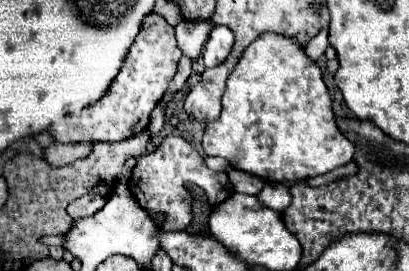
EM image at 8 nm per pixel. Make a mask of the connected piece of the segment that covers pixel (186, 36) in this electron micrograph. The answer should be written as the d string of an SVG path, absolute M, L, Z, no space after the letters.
M183 20L183 22L179 22L175 26L175 34L177 34L177 42L179 42L181 52L195 60L201 54L203 44L207 42L213 28L215 26L211 20L195 20L195 22Z

